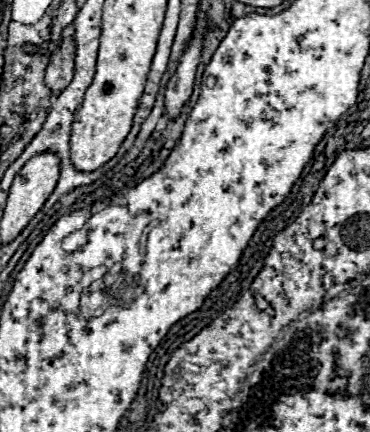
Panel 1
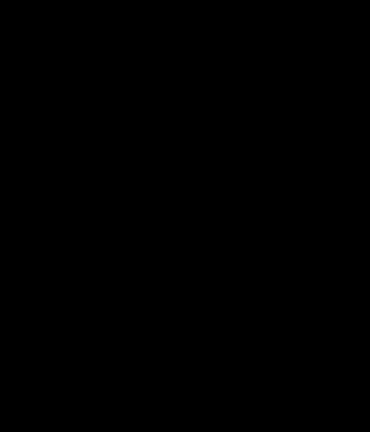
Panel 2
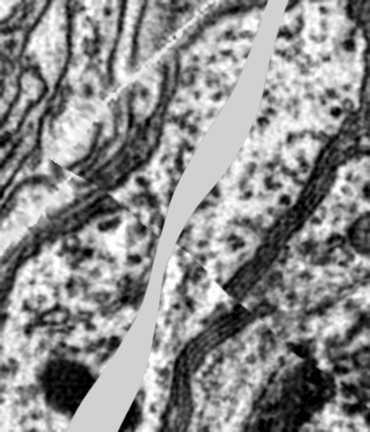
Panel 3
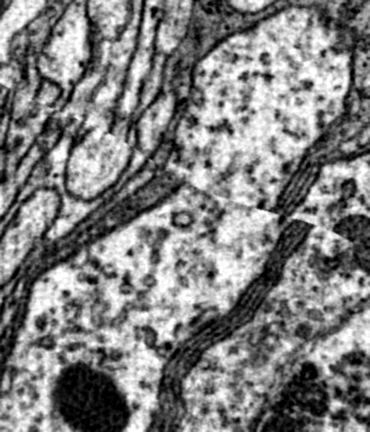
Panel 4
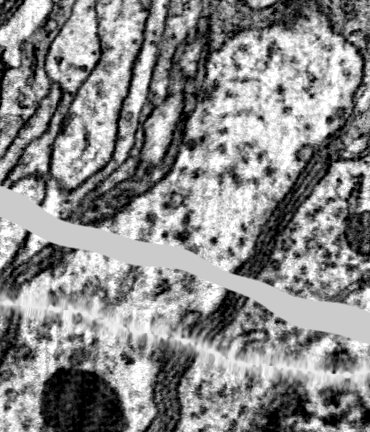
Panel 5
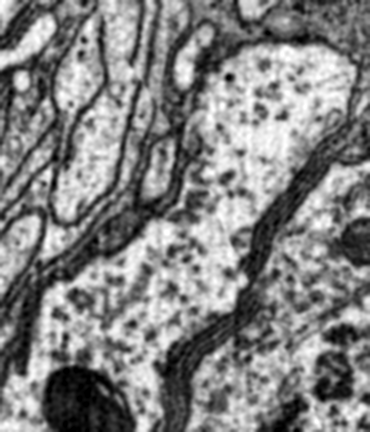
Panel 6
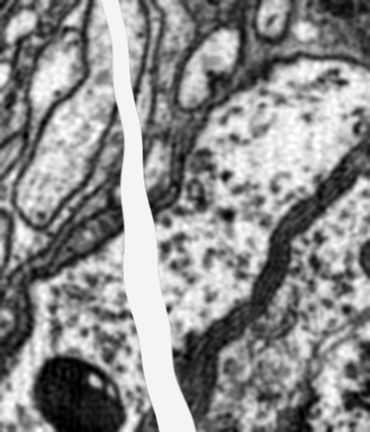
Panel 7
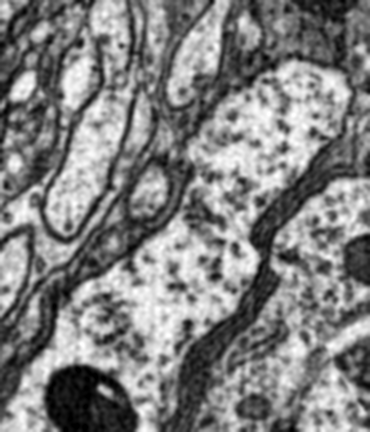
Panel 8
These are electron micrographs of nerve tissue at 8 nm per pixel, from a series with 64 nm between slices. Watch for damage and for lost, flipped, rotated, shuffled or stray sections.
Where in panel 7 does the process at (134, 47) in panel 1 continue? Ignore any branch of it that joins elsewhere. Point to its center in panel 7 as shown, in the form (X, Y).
(61, 159)

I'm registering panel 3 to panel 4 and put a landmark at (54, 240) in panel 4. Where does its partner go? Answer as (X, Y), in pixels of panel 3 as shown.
(42, 230)

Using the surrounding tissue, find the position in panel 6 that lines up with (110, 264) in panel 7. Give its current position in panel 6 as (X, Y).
(130, 273)

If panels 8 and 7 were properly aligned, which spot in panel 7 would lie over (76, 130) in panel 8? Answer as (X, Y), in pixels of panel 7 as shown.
(47, 125)

